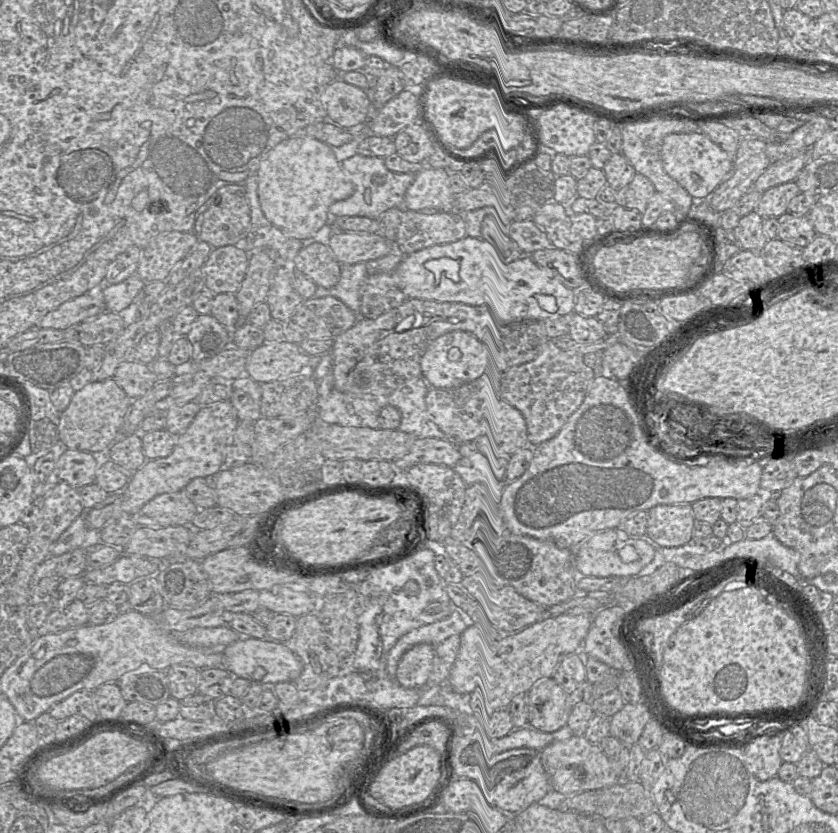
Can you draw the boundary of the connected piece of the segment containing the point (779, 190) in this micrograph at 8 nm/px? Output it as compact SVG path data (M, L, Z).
M794 181L774 186L761 194L754 212L762 219L778 218L788 211L790 201L800 192Z

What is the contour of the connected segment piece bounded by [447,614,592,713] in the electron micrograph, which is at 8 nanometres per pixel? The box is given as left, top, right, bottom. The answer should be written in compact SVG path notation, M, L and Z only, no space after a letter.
M591 614L545 617L499 642L492 640L477 625L470 625L461 636L460 650L447 679L447 686L460 694L481 693L489 713L508 709L516 695L526 694L538 680L551 678L564 657L580 651L591 620Z

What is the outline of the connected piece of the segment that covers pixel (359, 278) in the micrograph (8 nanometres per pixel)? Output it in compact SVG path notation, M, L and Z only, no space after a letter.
M364 263L342 264L338 283L331 288L318 286L314 296L337 298L359 317L360 286L366 277Z

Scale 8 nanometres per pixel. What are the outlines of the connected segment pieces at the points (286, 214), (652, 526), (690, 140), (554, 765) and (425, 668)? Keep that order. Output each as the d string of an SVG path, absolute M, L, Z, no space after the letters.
M293 136L279 143L259 162L251 176L256 177L258 199L266 219L285 235L304 243L313 240L329 223L329 207L354 192L352 182L334 155L334 148L307 136Z
M691 504L657 505L648 513L646 537L656 547L679 547L693 539L696 519Z
M701 132L668 134L662 141L660 156L665 172L695 200L704 200L733 169L732 158Z
M575 736L552 743L541 752L541 760L548 774L552 790L562 794L598 790L619 783L618 775L599 744L589 742L584 736Z
M419 643L410 647L401 657L395 680L407 689L429 689L427 680L433 669L435 647L427 643Z

